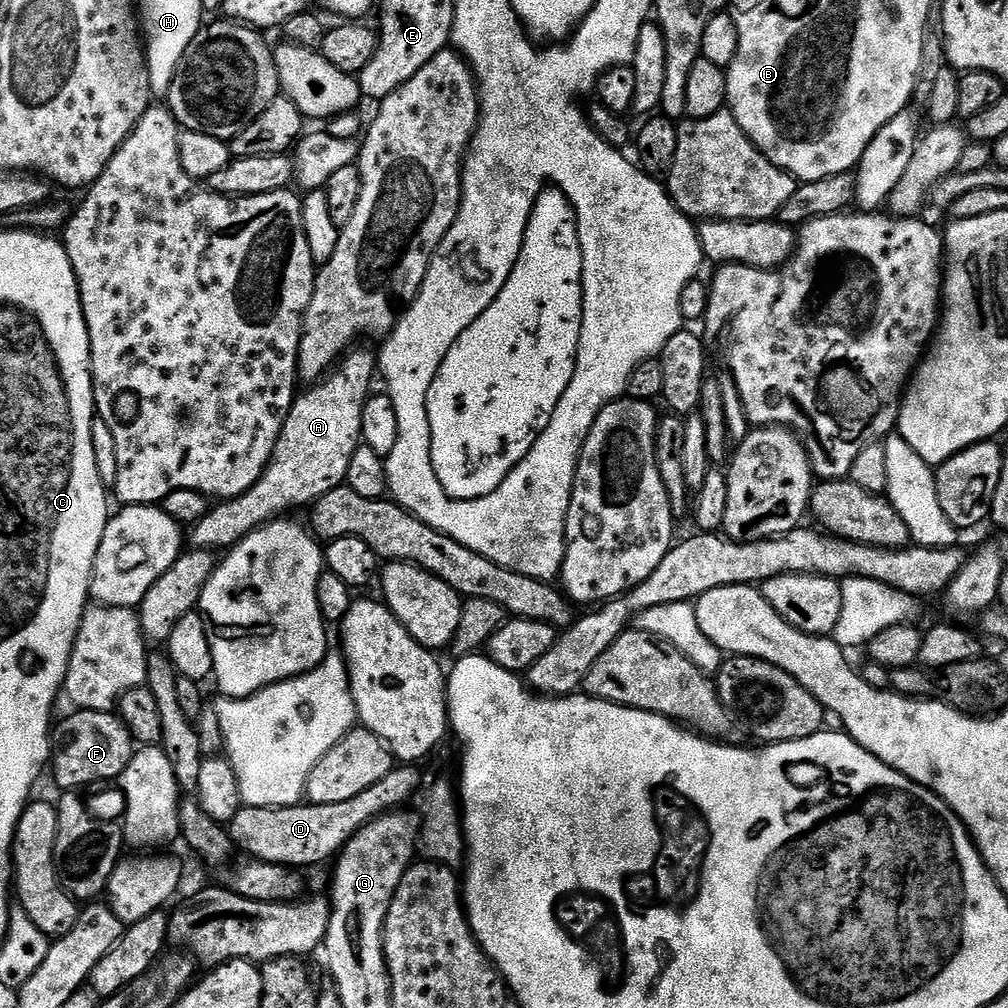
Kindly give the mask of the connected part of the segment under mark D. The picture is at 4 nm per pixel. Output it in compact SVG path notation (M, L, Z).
M397 766L390 770L390 774L386 774L386 778L381 778L379 782L374 782L374 786L370 786L370 790L362 790L362 794L349 798L346 802L338 802L337 804L309 804L307 802L297 802L294 804L285 804L283 806L242 806L238 810L238 814L234 814L234 818L230 821L230 835L237 845L240 844L245 848L249 857L257 860L265 860L268 864L283 864L284 867L293 870L304 870L307 864L324 864L333 859L339 853L340 849L346 846L346 842L354 836L362 828L362 826L370 823L374 818L384 815L386 812L395 812L403 809L408 799L415 797L422 787L422 779L420 780L420 772L416 766Z

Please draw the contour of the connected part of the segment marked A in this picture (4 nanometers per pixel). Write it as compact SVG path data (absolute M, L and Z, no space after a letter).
M359 348L349 351L323 380L297 395L262 478L240 496L213 503L207 514L191 525L195 547L231 550L256 528L291 513L291 508L321 500L347 481L350 462L362 443L364 403L373 391L372 379L378 376L377 353Z

